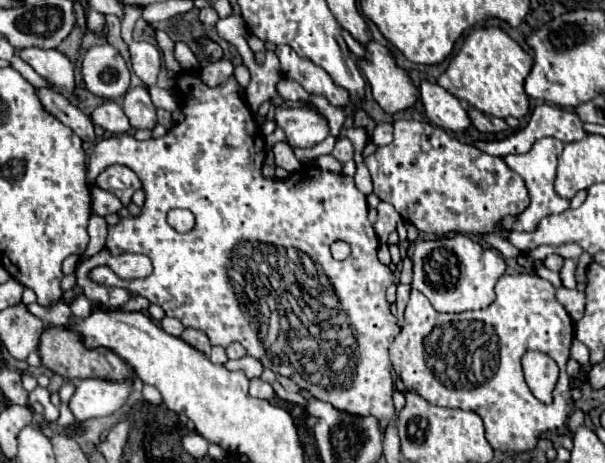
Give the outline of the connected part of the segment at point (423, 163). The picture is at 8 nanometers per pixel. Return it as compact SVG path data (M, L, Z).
M399 119L393 123L395 139L385 145L377 147L369 157L365 157L365 165L371 173L375 195L381 201L391 203L403 221L415 225L423 233L431 233L437 237L449 233L465 233L485 237L495 233L503 239L509 237L511 229L501 227L505 217L519 217L529 207L529 191L525 181L511 171L501 157L493 157L473 145L461 143L455 135L449 135L445 129L425 123L425 121L407 121Z

